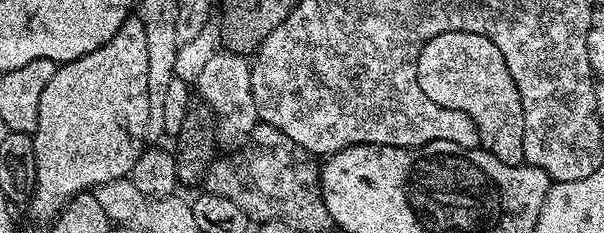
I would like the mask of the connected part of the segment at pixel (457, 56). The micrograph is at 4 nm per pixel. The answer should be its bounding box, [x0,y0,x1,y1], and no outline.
[417,32,525,166]

